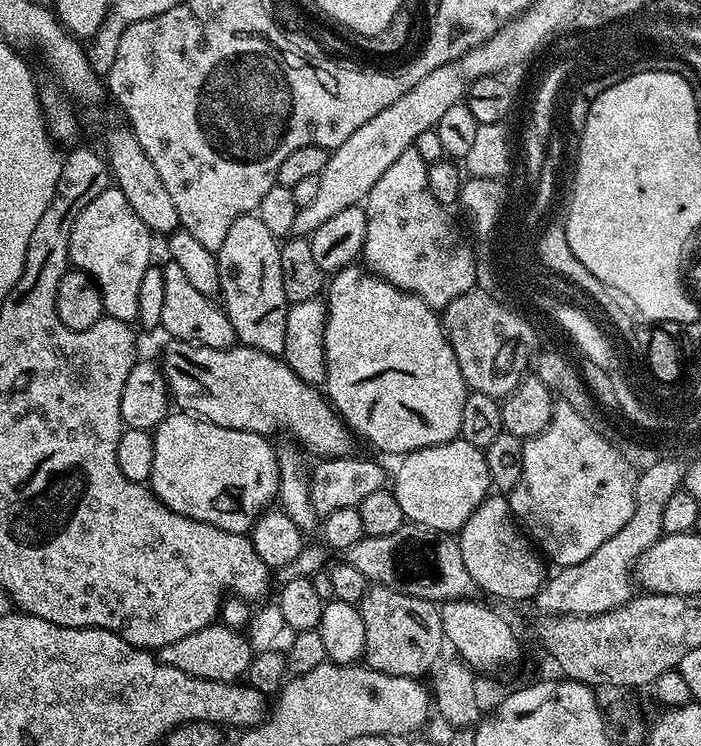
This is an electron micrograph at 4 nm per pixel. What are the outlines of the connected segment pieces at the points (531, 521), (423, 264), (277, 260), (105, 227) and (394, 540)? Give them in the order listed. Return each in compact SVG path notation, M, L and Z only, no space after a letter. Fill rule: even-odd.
M557 403L546 427L524 440L521 474L506 496L508 509L517 525L527 533L531 543L560 568L586 562L586 558L590 558L602 542L610 542L610 538L630 522L630 514L634 514L634 486L638 472L632 468L623 451L615 448L590 421L574 406Z
M417 148L402 150L402 154L374 182L367 200L362 205L366 214L366 242L362 253L363 263L368 271L381 276L386 282L398 286L402 291L422 298L431 308L443 310L454 298L473 291L476 284L476 256L462 233L456 229L452 216L445 205L434 198L428 185L428 164Z
M255 214L240 216L226 230L222 246L215 252L224 313L234 326L237 341L245 348L283 357L286 346L286 314L290 307L282 287L281 241Z
M109 186L98 198L78 214L70 230L68 259L80 271L88 273L100 290L105 313L113 320L135 321L140 314L138 290L142 274L153 263L153 233L135 214L126 194L117 186Z
M411 522L394 530L394 534L364 535L342 553L342 560L357 568L373 585L381 584L414 598L433 602L466 600L478 592L474 578L470 578L470 570L466 570L466 562L462 562L459 539Z

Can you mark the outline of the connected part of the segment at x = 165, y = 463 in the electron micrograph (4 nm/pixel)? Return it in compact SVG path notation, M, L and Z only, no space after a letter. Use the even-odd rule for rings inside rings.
M176 410L154 429L152 441L154 466L147 483L167 508L186 518L248 534L268 503L277 499L280 471L277 449L269 437L214 426L214 422Z

